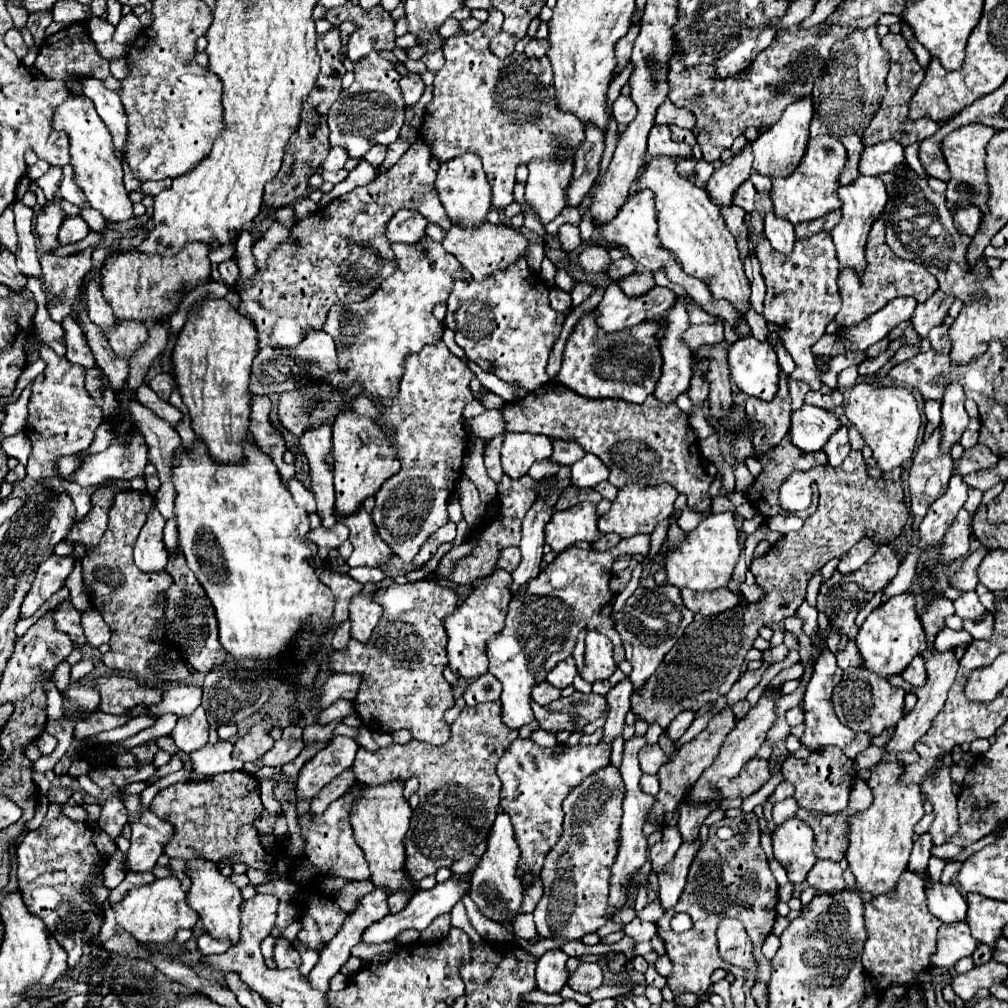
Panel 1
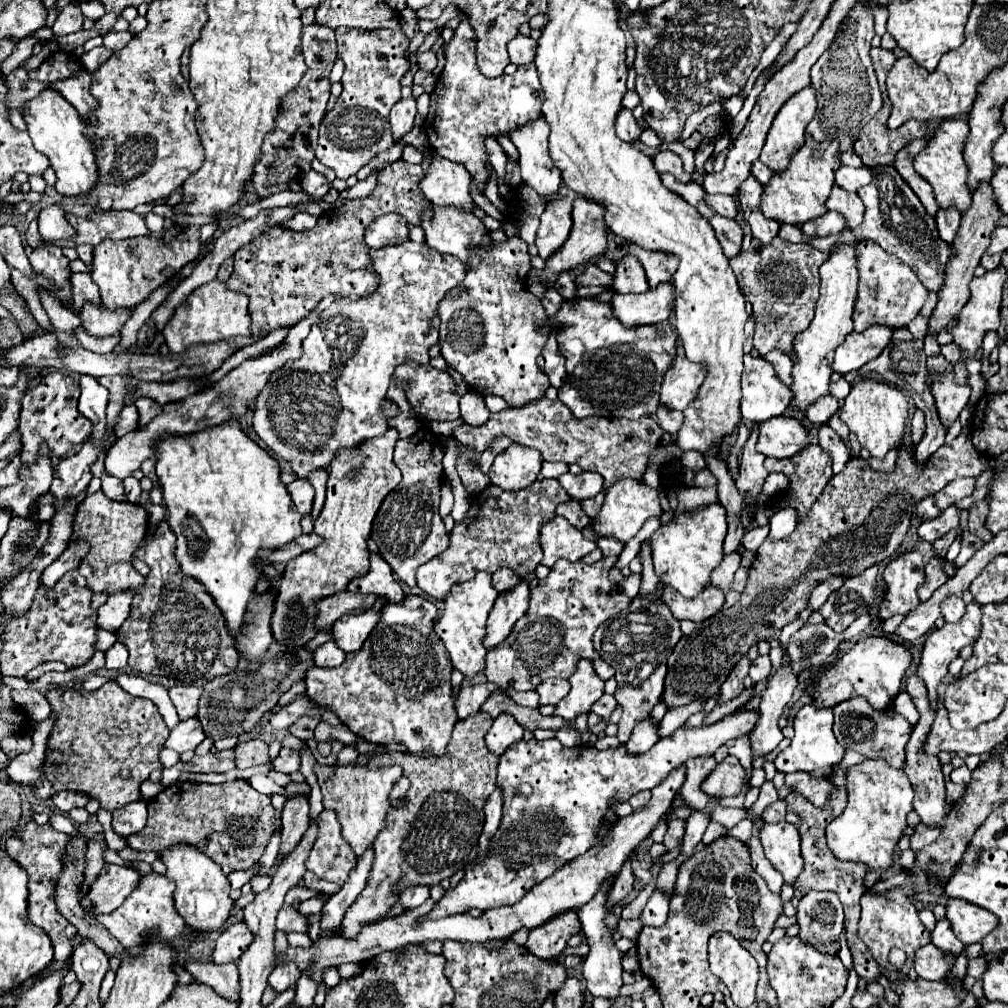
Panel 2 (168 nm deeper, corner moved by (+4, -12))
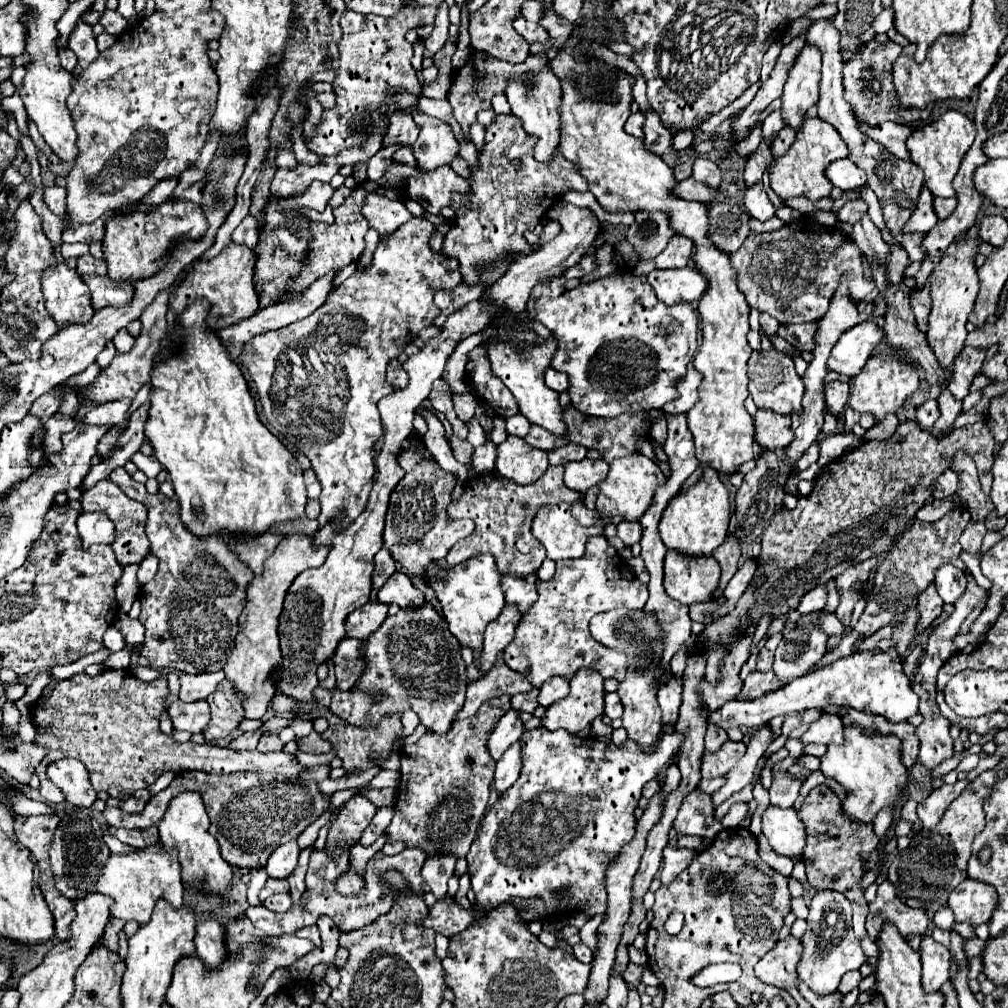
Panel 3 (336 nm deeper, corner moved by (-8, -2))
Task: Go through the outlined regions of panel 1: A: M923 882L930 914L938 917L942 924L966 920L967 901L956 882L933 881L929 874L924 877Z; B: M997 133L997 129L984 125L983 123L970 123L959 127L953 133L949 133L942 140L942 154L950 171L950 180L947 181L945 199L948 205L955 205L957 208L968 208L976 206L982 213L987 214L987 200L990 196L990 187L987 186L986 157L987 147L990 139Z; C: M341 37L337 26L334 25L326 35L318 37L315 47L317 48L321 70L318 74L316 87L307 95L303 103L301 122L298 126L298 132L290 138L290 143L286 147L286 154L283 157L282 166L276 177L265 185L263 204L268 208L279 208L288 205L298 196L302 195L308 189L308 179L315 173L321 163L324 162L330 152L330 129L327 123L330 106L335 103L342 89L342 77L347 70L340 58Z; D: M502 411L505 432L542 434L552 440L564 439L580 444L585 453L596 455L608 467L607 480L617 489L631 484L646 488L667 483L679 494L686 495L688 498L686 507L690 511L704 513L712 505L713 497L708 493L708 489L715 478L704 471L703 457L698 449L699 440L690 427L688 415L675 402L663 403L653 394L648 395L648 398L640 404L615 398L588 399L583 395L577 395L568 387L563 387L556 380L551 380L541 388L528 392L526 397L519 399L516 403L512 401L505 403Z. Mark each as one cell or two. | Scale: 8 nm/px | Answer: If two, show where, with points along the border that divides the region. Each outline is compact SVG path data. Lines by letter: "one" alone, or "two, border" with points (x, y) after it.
A: one
B: one
C: one
D: one

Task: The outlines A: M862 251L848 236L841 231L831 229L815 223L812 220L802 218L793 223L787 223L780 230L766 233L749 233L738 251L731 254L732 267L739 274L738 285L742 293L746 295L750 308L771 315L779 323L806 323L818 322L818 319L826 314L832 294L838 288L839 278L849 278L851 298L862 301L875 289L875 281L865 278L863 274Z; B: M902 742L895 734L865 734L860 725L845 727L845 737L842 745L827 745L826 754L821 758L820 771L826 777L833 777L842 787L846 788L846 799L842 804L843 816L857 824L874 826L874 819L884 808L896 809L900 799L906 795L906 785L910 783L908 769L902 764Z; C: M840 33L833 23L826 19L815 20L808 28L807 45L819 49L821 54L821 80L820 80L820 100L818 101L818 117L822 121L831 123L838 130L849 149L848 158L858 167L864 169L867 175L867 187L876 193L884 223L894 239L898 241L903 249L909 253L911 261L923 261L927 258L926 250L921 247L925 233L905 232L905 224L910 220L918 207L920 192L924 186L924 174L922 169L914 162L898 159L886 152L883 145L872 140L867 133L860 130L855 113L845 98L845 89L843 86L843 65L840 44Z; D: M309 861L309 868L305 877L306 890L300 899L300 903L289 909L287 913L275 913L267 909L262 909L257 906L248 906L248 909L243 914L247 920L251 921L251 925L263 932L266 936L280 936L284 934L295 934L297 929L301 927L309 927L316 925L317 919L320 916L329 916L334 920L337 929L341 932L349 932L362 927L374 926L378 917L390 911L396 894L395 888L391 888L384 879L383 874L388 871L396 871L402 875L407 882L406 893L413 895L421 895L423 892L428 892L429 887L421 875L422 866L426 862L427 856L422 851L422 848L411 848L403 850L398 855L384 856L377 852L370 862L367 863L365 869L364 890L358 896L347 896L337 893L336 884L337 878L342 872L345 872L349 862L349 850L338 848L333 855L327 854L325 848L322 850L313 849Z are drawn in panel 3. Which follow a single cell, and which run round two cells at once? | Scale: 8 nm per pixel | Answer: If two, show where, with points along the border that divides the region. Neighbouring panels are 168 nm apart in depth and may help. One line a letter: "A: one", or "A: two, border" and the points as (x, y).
A: one
B: one
C: one
D: one

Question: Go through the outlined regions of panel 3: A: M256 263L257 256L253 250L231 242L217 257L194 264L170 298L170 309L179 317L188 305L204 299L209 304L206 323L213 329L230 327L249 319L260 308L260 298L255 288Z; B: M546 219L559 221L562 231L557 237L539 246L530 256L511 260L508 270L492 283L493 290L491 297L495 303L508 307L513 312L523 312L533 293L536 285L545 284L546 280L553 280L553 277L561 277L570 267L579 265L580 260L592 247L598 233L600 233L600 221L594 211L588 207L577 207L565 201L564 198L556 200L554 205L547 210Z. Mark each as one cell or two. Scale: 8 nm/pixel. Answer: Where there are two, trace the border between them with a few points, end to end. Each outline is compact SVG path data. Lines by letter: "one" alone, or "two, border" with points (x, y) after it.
A: one
B: one

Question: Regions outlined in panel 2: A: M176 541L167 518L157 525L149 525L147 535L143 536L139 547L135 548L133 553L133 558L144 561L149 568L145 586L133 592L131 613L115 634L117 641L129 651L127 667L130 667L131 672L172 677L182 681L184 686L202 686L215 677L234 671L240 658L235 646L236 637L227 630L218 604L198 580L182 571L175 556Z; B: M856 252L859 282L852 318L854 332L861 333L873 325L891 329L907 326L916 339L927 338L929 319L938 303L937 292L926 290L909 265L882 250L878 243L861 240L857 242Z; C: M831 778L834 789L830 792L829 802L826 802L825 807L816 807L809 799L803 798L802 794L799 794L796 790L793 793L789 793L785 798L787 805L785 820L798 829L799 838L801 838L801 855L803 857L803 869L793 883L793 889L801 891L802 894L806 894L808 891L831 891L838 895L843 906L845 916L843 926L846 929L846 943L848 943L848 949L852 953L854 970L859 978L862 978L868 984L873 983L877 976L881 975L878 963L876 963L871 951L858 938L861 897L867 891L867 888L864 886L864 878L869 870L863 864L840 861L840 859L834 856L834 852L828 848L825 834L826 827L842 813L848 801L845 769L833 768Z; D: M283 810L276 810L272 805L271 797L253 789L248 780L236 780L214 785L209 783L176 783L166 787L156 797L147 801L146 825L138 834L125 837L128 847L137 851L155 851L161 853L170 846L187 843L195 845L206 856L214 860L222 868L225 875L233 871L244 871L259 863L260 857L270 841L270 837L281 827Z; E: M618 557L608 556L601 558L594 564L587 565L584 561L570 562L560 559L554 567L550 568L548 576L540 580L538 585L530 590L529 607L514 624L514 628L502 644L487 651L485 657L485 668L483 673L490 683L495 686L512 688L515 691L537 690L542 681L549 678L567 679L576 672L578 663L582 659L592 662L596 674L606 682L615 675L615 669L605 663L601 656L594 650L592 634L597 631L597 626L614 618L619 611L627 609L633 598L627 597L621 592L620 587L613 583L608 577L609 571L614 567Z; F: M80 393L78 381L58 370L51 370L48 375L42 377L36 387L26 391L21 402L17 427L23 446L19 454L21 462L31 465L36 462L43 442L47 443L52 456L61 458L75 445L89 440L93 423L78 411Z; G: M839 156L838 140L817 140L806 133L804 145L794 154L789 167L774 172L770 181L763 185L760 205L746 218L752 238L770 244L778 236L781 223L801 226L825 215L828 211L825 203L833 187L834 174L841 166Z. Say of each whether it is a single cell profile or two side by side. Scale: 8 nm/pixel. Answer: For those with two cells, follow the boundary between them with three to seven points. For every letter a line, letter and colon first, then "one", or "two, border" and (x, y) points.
A: one
B: two, border (928, 290), (920, 310), (907, 325)
C: one
D: one
E: one
F: one
G: two, border (759, 205), (764, 215), (780, 223)

